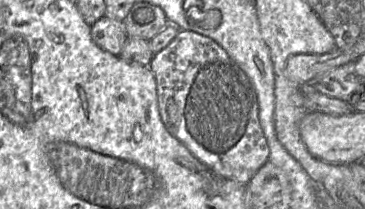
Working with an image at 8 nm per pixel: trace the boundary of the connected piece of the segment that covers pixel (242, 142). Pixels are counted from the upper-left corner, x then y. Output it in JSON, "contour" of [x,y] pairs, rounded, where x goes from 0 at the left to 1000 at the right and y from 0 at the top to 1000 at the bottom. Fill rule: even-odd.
{"contour":[[[493,144],[460,220],[422,258],[408,325],[427,378],[436,536],[455,617],[584,823],[677,885],[734,770],[740,727],[710,584],[704,450],[671,344],[595,201],[521,144]]]}

